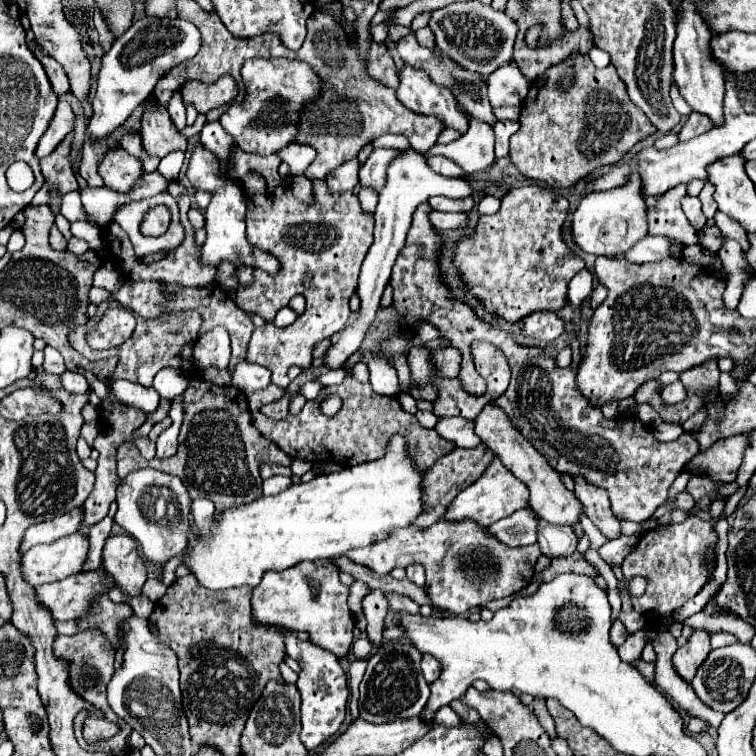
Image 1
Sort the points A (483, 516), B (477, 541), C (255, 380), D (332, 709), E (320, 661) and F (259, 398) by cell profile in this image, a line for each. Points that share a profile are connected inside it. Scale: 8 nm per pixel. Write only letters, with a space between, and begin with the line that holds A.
A
B
C
D E
F

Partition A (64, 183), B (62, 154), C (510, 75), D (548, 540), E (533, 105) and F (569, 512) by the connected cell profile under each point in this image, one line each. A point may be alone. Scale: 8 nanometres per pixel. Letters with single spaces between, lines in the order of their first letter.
A B
C
D
E
F

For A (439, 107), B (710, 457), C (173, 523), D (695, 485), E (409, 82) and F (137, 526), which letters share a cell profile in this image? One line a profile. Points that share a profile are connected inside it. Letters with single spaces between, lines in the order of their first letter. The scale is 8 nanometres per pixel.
A E
B
C F
D

